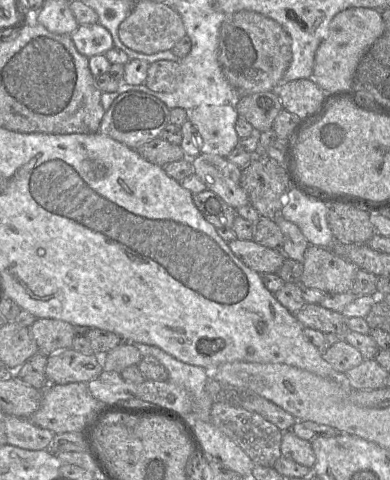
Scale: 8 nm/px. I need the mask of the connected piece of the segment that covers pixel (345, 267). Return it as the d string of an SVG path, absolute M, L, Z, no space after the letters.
M309 245L302 260L301 284L324 293L351 290L358 267L328 247Z

